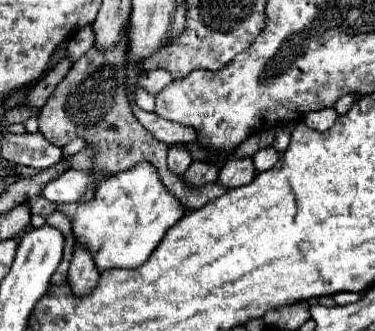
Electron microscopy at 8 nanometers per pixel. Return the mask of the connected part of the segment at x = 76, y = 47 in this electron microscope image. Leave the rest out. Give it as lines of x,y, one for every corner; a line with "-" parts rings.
86,25
84,29
78,31
78,35
74,35
74,39
68,45
68,57
72,61
76,61
78,57
82,57
88,49
94,47
94,27

